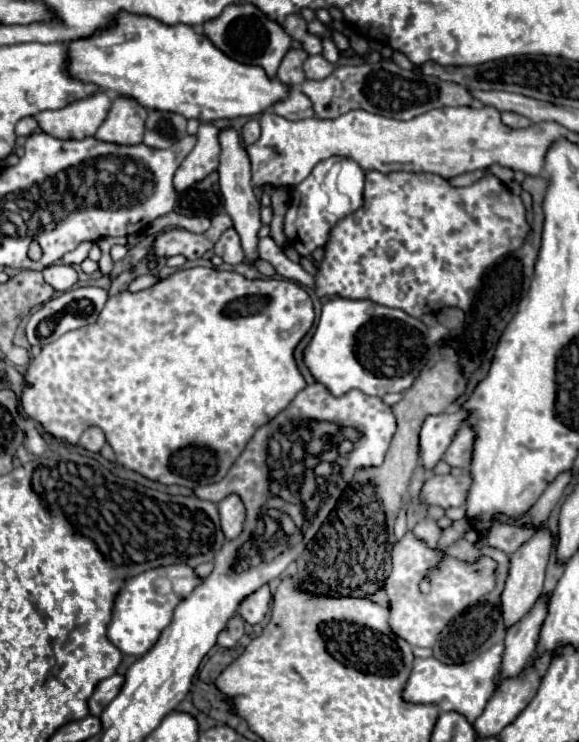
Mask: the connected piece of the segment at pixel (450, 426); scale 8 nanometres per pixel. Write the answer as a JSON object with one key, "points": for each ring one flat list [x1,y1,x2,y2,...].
{"points":[[458,409,450,415,434,415,428,417,420,429,420,463,424,469,434,469,434,465,442,459,448,443,454,433,466,419,466,411]]}

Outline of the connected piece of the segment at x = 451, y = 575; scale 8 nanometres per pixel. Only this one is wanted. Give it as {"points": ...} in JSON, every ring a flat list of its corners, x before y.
{"points":[[410,531,392,549,392,571,384,581,384,589,390,599,390,627,400,639,410,645,432,647,438,633,448,625,454,615,458,615,464,607,476,603,494,587,492,571,496,563,492,563,492,559,480,559,476,565,466,565,458,559,446,557,444,565,440,569,434,569,430,577,432,589,424,595,420,593,418,583,430,567,438,565,438,561,438,553,434,549,428,549]]}

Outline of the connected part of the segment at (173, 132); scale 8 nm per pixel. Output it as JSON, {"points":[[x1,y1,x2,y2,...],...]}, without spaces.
{"points":[[150,111,146,119,144,143,152,149,168,149,186,135,186,119,176,113]]}

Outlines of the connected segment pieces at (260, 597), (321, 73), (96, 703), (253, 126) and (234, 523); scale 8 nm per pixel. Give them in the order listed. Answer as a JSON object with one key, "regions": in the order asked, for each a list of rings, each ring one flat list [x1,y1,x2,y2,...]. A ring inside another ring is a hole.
{"regions":[[[262,585,260,589,256,589,254,593,250,593,238,607,240,615,244,621,248,623,260,623,268,611,268,603,270,603,272,595,270,595,270,589,268,585]],[[312,55,304,61,304,73,306,73,306,79,326,79,330,73,334,71,334,65,328,63,322,55]],[[112,675,112,677,100,681,96,685,92,697,88,699,88,711,90,711,90,715,96,715,98,717,102,713,102,709,118,695,122,683,124,683,124,677,122,675]],[[252,119,252,121,248,121,248,123,244,125,244,129,242,129,242,139,244,139,246,145,252,145,258,137,260,137,260,123,258,123,256,119]],[[228,495,226,499,222,499,218,503,218,511,220,511,220,523,222,523,224,537,228,541,236,539,242,533,242,527,246,521,246,509,244,509,240,497]]]}

